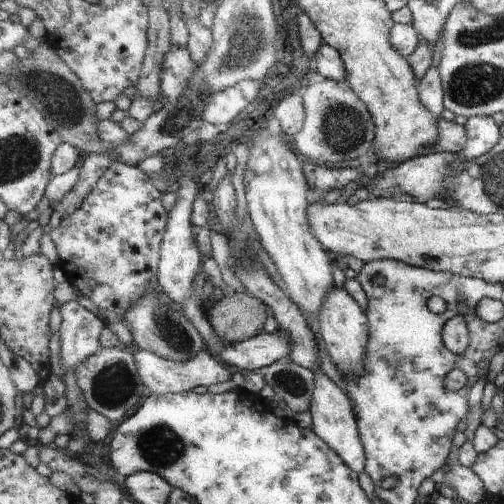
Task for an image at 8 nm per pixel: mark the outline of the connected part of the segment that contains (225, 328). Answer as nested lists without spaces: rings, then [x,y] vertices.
[[[226,291],[225,297],[215,303],[209,312],[214,330],[231,343],[247,341],[263,334],[263,326],[270,315],[271,308],[261,299],[249,292],[239,294],[233,291]]]

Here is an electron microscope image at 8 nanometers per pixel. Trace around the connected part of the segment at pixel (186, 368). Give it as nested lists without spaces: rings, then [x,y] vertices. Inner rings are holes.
[[[133,347],[132,353],[143,385],[152,395],[169,395],[172,393],[185,393],[197,386],[211,386],[218,382],[231,380],[231,372],[221,364],[221,360],[214,358],[205,350],[195,359],[189,361],[171,361],[141,348]]]

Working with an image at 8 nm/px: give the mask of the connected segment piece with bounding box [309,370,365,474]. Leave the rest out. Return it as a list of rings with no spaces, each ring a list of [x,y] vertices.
[[[318,371],[316,374],[316,388],[309,412],[312,415],[314,432],[355,472],[365,470],[365,450],[359,431],[358,418],[354,413],[352,400],[345,392],[329,380],[325,374]]]

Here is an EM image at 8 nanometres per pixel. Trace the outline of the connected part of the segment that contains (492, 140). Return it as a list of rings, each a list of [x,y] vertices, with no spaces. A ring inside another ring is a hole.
[[[475,116],[467,119],[467,143],[460,153],[463,161],[475,161],[498,146],[501,128],[491,116]]]

